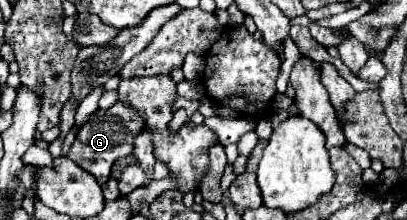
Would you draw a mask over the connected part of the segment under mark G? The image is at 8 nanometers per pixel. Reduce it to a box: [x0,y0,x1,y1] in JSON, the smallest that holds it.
[67,100,145,184]

